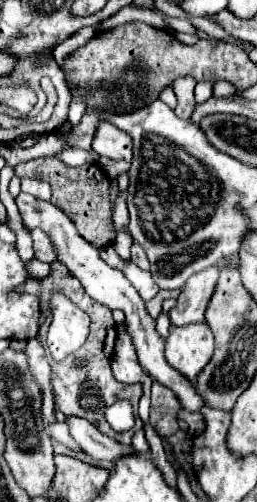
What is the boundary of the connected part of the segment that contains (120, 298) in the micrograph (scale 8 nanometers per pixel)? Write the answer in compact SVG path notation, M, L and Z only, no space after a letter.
M20 192L20 196L16 198L16 204L18 204L18 210L20 210L20 216L24 220L24 226L28 230L44 230L48 234L48 238L52 240L54 244L54 252L56 252L56 258L60 264L64 264L68 268L68 272L80 280L80 284L84 286L86 294L90 298L94 298L96 302L108 306L110 310L118 308L126 314L126 332L130 334L132 342L134 342L134 348L138 352L138 360L140 360L140 366L156 380L160 382L162 386L170 388L176 398L180 400L182 408L188 410L188 412L198 412L200 408L206 406L206 402L202 400L202 396L196 392L196 386L186 378L182 376L180 372L176 372L164 358L164 338L158 334L156 330L156 320L148 314L146 310L146 304L144 300L140 298L140 294L136 292L136 288L128 282L128 278L116 270L116 268L110 268L100 256L98 256L98 248L92 246L90 242L86 242L82 236L78 236L76 228L74 228L74 222L60 210L56 208L52 202L46 202L46 200L40 200L32 194L24 194Z

